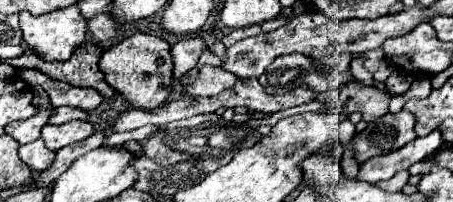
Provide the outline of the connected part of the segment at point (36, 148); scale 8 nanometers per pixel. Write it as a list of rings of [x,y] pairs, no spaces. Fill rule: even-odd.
[[[38,138],[38,140],[30,142],[30,144],[20,146],[18,156],[20,156],[20,160],[22,160],[26,166],[30,166],[32,170],[42,172],[42,170],[48,170],[48,168],[52,166],[56,152],[48,150],[48,148],[44,146],[44,140]]]

